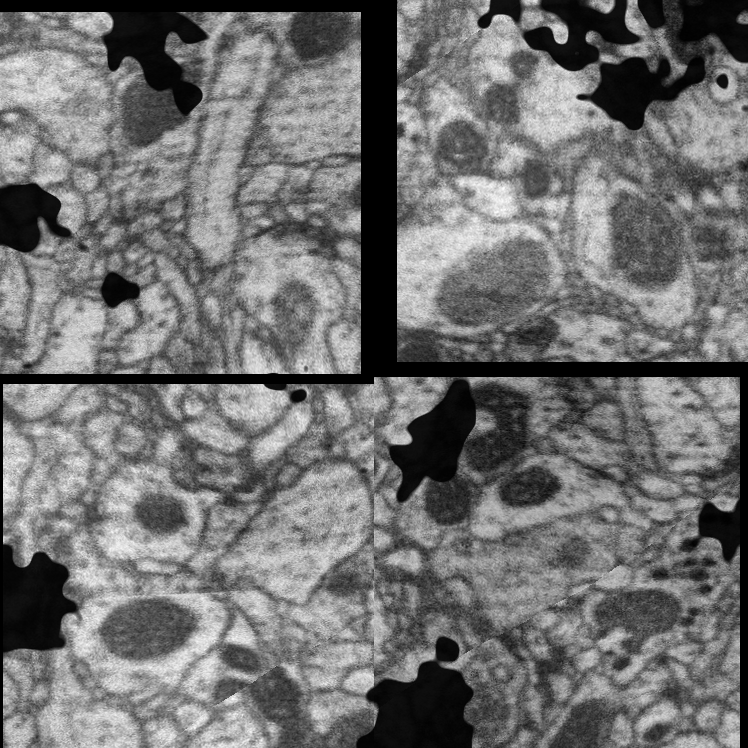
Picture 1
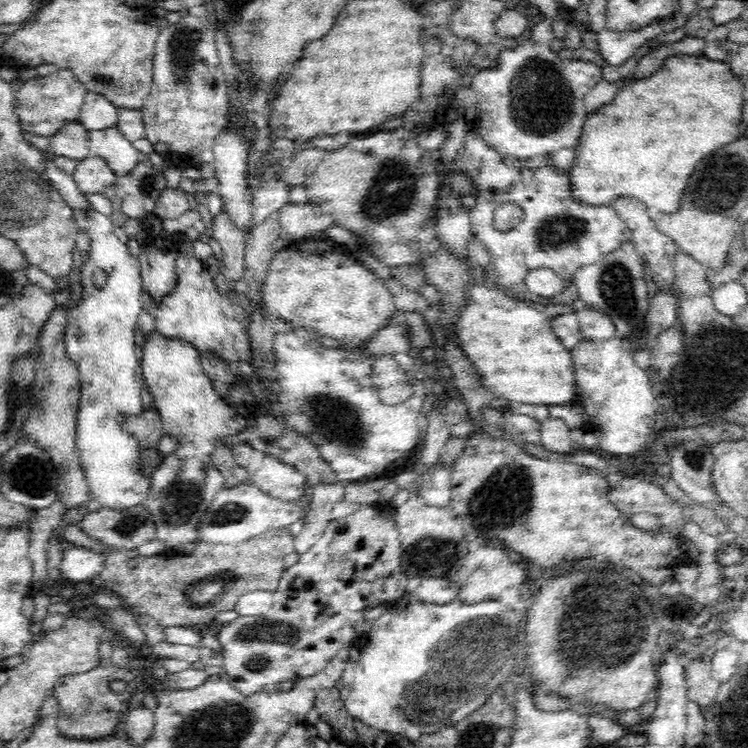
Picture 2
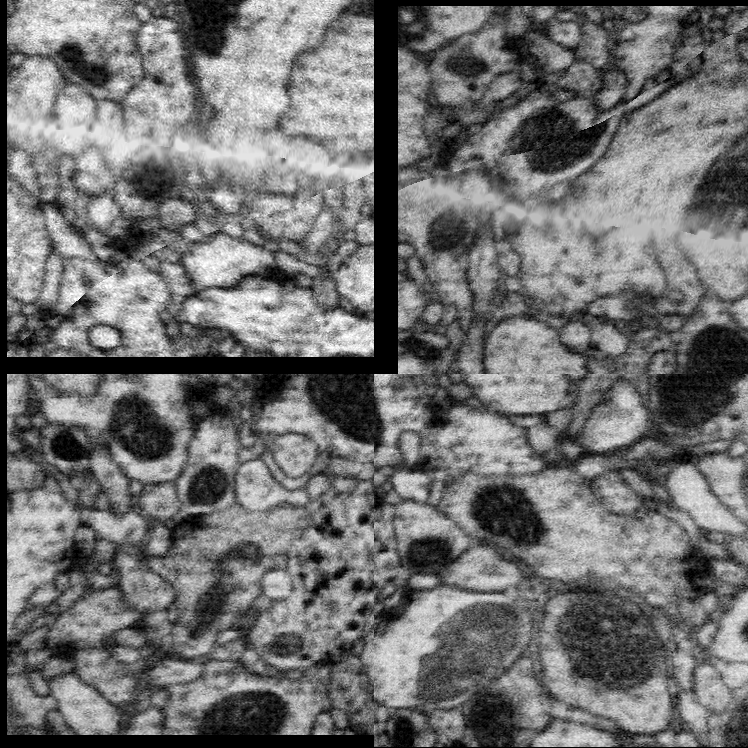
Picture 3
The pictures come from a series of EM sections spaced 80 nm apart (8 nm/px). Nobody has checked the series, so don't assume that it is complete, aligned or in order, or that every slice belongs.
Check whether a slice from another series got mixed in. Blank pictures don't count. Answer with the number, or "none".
none

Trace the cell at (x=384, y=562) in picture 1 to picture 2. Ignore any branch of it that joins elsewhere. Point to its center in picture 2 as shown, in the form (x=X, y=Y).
(x=80, y=565)

